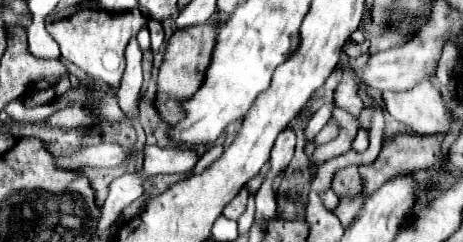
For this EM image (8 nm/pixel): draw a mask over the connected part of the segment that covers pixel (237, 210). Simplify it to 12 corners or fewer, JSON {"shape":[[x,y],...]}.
{"shape":[[248,191],[240,193],[226,205],[224,217],[236,221],[246,209]]}

